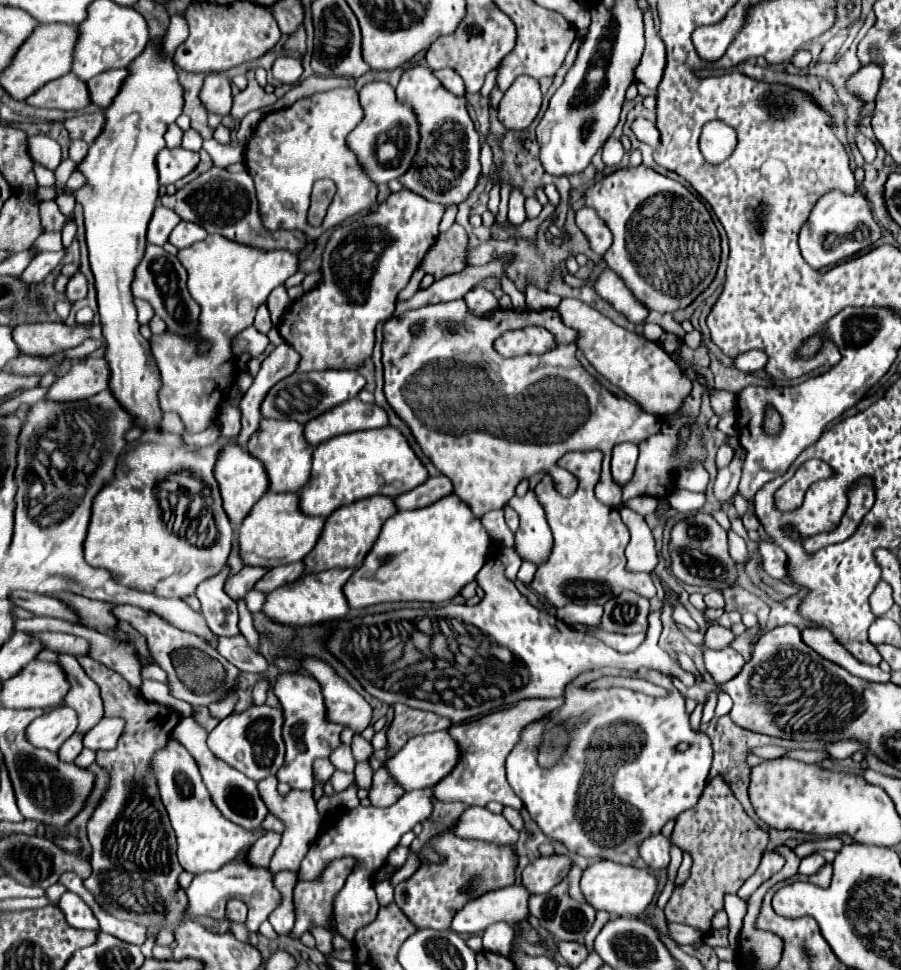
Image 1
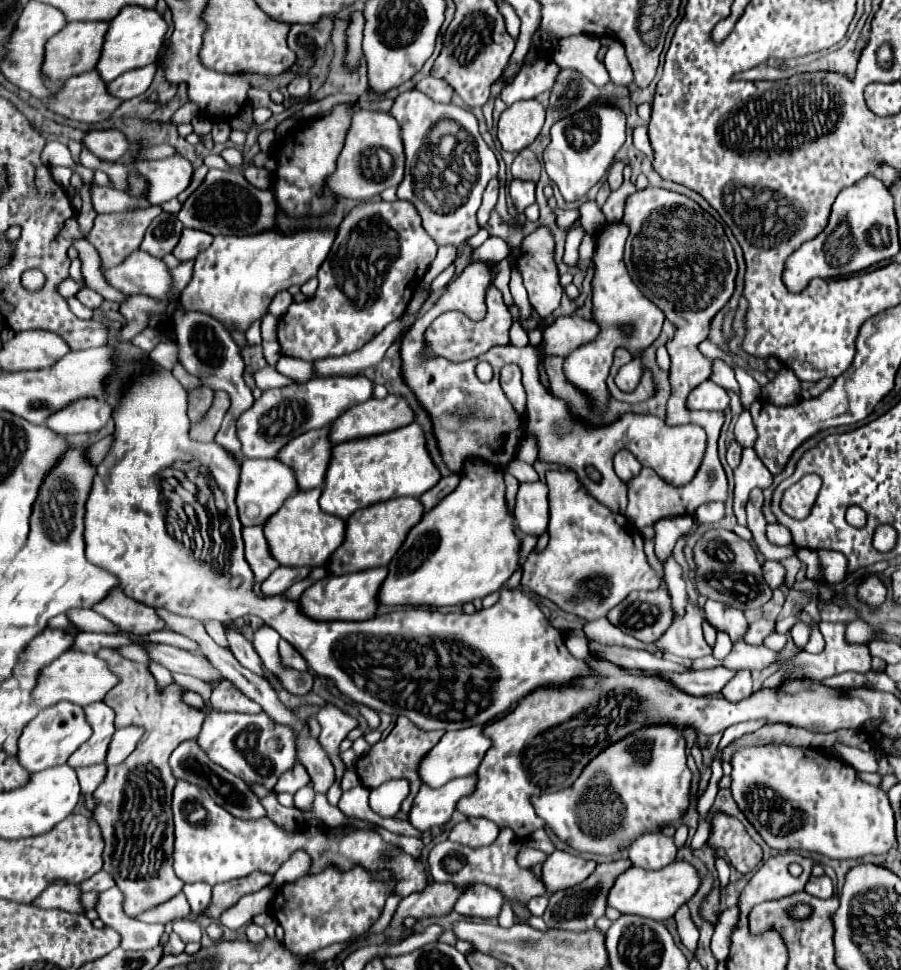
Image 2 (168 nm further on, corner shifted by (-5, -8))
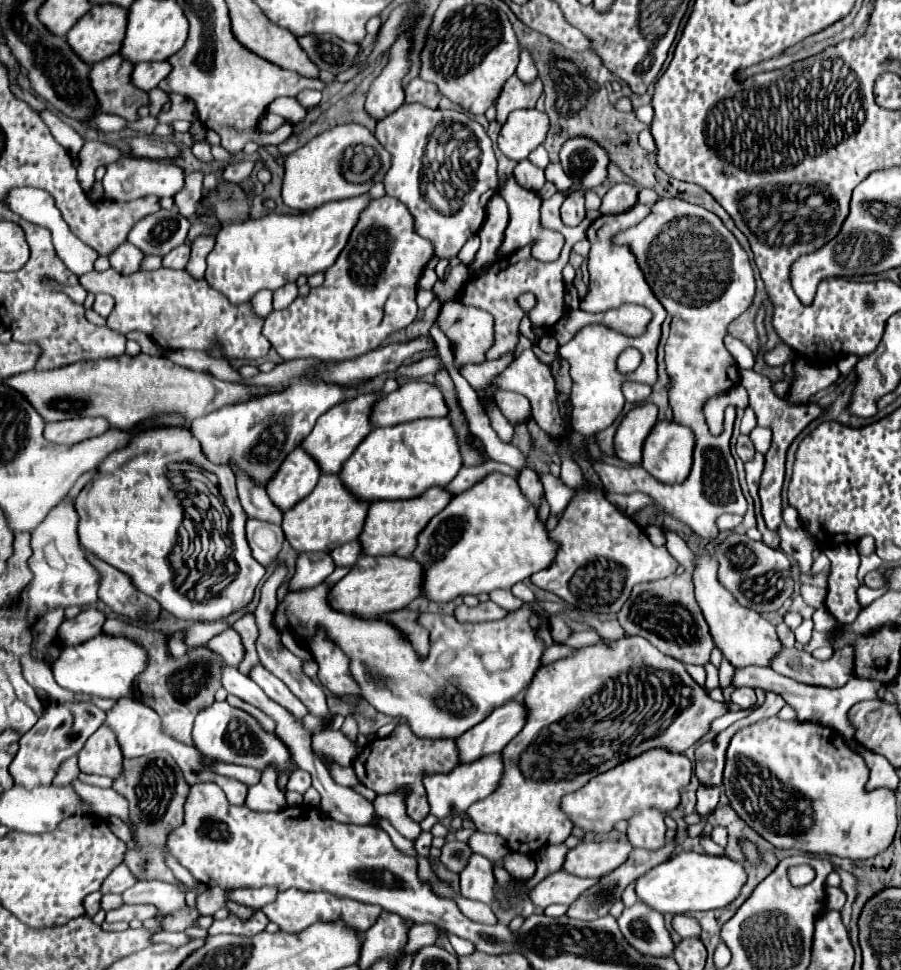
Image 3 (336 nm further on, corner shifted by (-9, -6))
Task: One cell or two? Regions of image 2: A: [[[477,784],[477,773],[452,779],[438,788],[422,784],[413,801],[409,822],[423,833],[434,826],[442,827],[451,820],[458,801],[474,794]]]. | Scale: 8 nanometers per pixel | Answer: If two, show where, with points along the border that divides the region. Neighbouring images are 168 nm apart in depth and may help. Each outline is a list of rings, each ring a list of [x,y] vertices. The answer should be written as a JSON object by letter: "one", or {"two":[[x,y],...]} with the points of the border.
{"A":"one"}

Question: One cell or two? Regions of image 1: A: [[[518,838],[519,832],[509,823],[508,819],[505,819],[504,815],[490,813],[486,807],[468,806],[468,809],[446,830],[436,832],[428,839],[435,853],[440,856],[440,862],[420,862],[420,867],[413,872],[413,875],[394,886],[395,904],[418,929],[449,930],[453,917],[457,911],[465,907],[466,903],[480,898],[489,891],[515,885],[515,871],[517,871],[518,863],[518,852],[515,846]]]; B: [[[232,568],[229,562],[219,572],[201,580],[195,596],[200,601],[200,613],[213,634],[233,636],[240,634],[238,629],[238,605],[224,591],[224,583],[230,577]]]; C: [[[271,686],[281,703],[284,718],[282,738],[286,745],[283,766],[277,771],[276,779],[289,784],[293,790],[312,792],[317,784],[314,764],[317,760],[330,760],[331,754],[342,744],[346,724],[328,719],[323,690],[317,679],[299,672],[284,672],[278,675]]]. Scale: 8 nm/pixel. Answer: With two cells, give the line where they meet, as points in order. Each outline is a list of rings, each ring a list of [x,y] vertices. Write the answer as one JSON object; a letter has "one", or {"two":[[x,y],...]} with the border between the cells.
{"A":{"two":[[453,822],[453,830],[461,837],[483,839],[496,844],[509,844],[514,847]]},"B":"one","C":"one"}

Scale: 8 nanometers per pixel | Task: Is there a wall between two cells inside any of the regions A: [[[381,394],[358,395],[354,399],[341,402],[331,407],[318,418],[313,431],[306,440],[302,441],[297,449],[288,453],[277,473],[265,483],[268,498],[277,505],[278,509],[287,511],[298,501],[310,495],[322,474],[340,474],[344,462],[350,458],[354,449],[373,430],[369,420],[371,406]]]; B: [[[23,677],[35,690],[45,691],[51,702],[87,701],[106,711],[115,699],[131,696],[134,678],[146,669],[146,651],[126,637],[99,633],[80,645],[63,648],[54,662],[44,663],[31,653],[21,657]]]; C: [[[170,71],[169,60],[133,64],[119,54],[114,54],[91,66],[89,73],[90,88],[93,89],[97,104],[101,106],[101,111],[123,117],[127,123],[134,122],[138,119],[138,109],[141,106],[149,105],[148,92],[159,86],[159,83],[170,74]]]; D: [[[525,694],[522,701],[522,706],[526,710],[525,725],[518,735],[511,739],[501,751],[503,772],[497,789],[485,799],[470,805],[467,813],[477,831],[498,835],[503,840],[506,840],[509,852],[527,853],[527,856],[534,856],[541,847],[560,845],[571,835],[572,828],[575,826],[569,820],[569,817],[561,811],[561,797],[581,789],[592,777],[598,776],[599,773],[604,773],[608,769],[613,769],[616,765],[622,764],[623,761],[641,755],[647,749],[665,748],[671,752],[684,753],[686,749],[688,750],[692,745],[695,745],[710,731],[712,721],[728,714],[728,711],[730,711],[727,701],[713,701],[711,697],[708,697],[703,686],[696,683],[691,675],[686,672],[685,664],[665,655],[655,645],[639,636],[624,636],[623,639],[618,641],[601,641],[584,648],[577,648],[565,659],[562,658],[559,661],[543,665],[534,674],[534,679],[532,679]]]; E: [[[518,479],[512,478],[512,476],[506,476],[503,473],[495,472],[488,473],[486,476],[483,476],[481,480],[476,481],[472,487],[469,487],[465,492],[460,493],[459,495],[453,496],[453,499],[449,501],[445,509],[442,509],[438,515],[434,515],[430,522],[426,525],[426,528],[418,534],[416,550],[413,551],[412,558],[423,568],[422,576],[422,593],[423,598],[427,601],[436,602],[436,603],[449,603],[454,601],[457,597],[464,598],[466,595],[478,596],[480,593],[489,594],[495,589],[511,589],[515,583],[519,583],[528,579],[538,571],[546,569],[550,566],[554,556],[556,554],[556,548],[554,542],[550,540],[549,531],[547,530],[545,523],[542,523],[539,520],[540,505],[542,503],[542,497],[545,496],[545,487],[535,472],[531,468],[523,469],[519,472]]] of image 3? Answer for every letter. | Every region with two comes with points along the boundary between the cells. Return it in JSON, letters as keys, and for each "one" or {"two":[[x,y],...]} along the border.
{"A":{"two":[[299,447],[313,458],[322,473]]},"B":{"two":[[50,663],[50,670],[54,680],[64,688],[72,692],[114,699]]},"C":{"two":[[133,64],[129,80],[135,86],[147,92]]},"D":"one","E":{"two":[[517,480],[516,482],[521,494],[537,510]]}}

